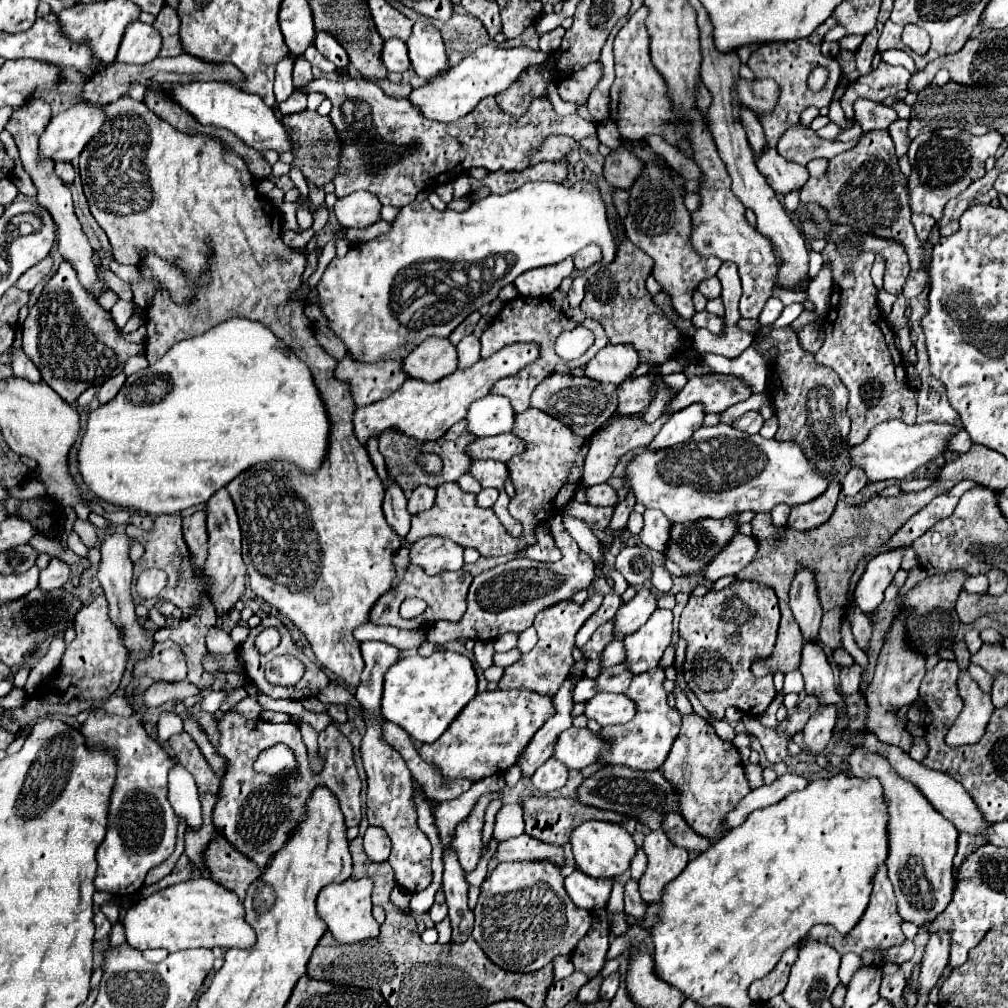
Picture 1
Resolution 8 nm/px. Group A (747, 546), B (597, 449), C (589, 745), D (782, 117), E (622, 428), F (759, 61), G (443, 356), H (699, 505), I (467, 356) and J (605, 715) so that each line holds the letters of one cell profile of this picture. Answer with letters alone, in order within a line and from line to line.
A
B E
C
D F
G
H
I
J

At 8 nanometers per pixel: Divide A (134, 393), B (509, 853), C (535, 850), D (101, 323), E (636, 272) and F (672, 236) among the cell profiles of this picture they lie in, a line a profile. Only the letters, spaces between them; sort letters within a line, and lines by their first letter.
A
B C
D
E
F

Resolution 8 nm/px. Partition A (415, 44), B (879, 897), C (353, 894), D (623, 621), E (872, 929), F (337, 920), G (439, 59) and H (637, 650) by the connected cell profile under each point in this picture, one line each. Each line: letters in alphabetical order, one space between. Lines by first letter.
A G
B E
C F
D
H

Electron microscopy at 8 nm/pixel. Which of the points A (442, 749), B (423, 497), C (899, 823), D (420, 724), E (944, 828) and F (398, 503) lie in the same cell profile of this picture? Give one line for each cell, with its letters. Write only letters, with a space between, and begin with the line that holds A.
A
B
C E
D
F

